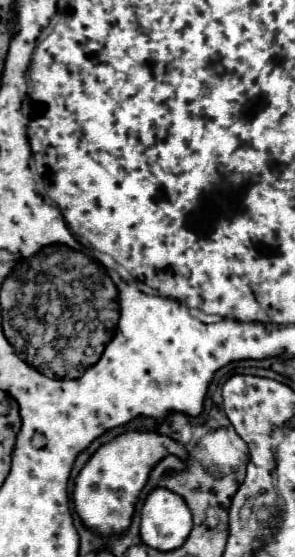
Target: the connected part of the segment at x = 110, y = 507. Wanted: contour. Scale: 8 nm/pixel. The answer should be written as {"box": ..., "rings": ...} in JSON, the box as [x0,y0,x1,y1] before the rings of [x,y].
{"box":[74,431,186,535],"rings":[[[126,431],[112,441],[98,447],[88,459],[78,477],[74,479],[74,509],[82,521],[100,535],[122,533],[130,527],[134,505],[154,465],[166,455],[178,455],[186,459],[186,449],[156,431]]]}

